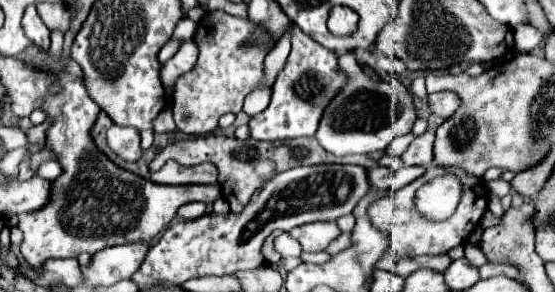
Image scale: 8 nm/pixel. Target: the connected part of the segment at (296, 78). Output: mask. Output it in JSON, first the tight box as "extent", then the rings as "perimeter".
{"extent":[250,25,346,141],"perimeter":[[[296,25],[290,27],[292,51],[286,61],[286,67],[278,73],[272,87],[270,105],[250,119],[250,135],[258,141],[276,141],[292,137],[312,137],[318,129],[318,121],[332,97],[346,85],[346,75],[338,67],[338,57],[334,51],[322,47]]]}

